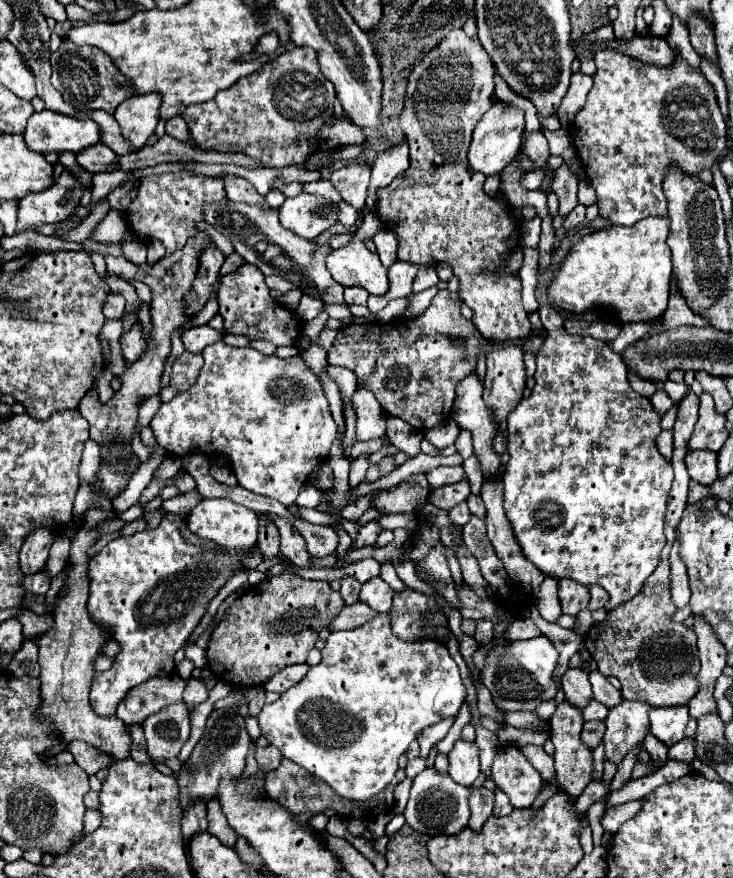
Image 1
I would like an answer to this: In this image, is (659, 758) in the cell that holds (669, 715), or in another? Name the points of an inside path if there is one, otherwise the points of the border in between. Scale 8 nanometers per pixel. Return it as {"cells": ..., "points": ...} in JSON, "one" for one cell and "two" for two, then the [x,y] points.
{"cells":"two","points":[[651,733],[654,736],[656,736],[658,740],[661,740],[664,744],[666,744],[667,747],[669,747]]}

